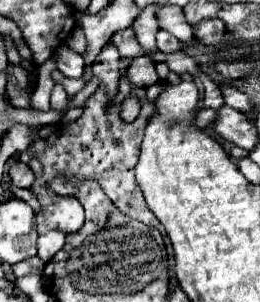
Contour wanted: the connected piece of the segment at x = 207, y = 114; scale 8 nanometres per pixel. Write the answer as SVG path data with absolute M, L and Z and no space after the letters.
M203 109L200 110L196 117L196 125L199 129L204 129L208 127L216 116L216 111L214 109Z

